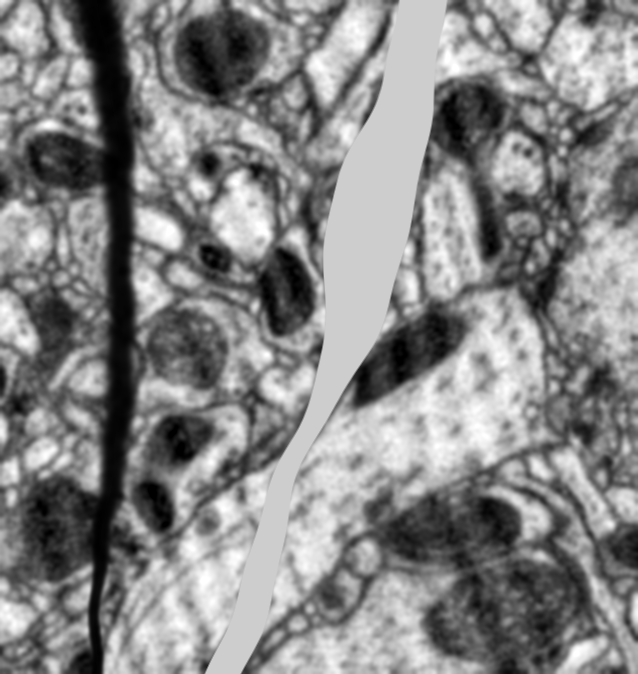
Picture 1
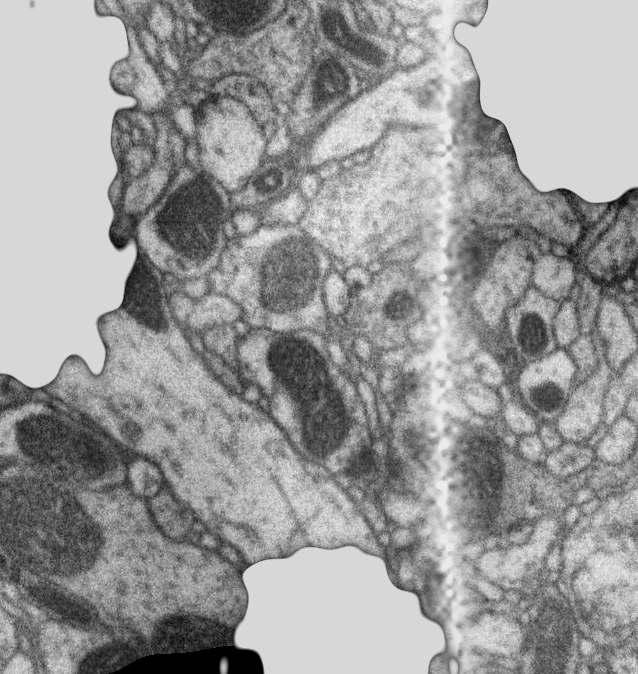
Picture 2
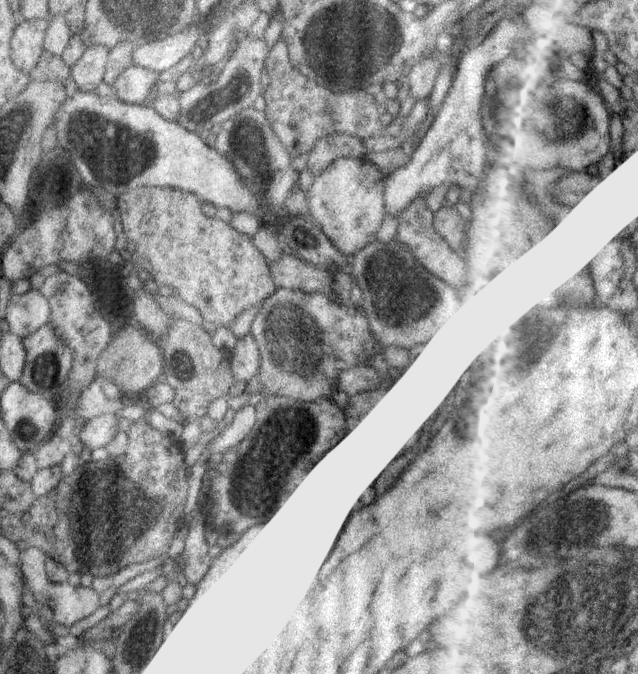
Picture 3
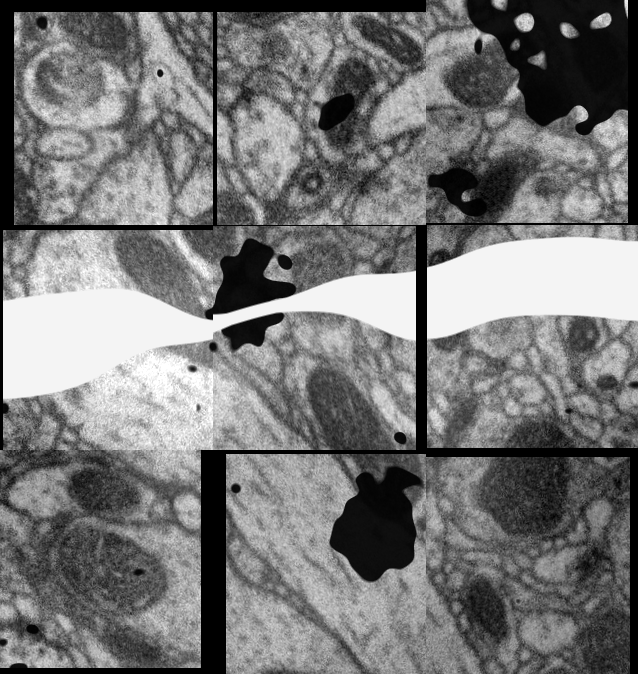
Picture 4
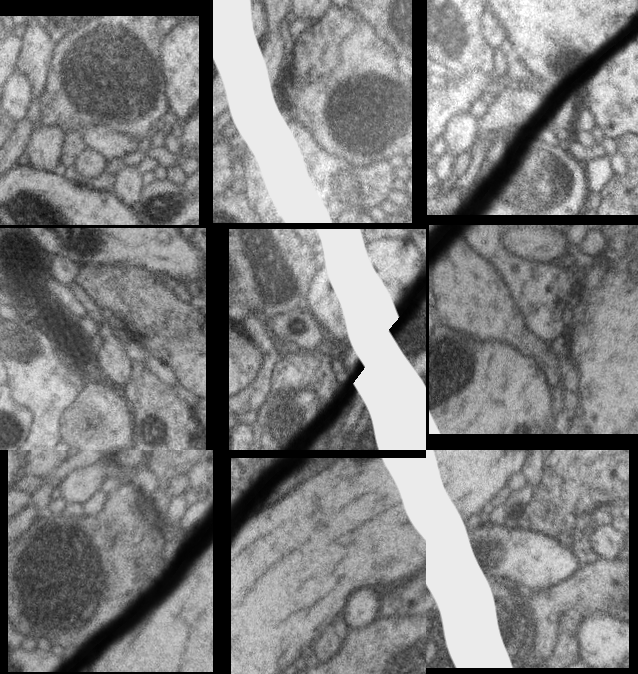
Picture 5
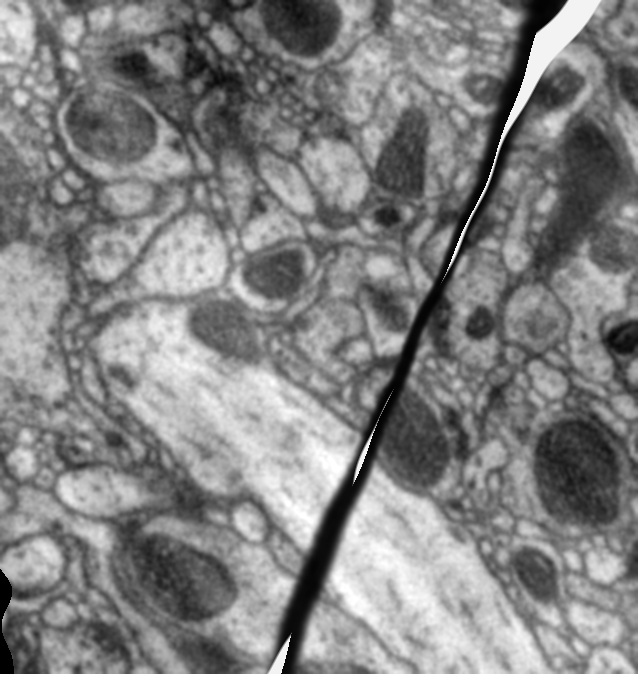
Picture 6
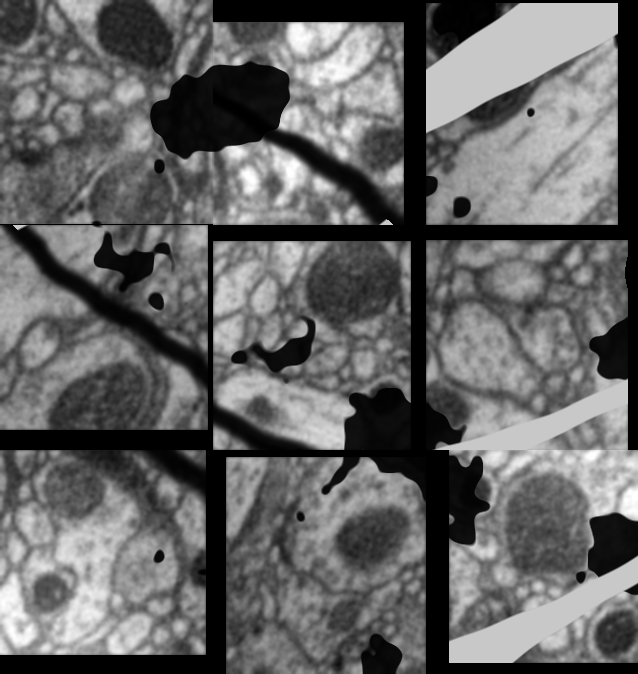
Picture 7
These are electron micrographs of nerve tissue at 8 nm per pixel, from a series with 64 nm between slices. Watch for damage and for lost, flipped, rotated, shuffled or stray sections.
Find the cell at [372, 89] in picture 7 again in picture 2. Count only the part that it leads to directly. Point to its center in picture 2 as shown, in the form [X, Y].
[168, 149]

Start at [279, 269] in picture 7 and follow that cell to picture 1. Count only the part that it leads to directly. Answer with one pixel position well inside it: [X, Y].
[24, 30]

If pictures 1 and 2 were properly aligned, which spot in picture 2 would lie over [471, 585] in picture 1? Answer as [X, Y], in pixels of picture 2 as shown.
[63, 502]

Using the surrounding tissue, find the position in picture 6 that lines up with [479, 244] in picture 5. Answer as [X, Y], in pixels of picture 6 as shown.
[173, 205]

